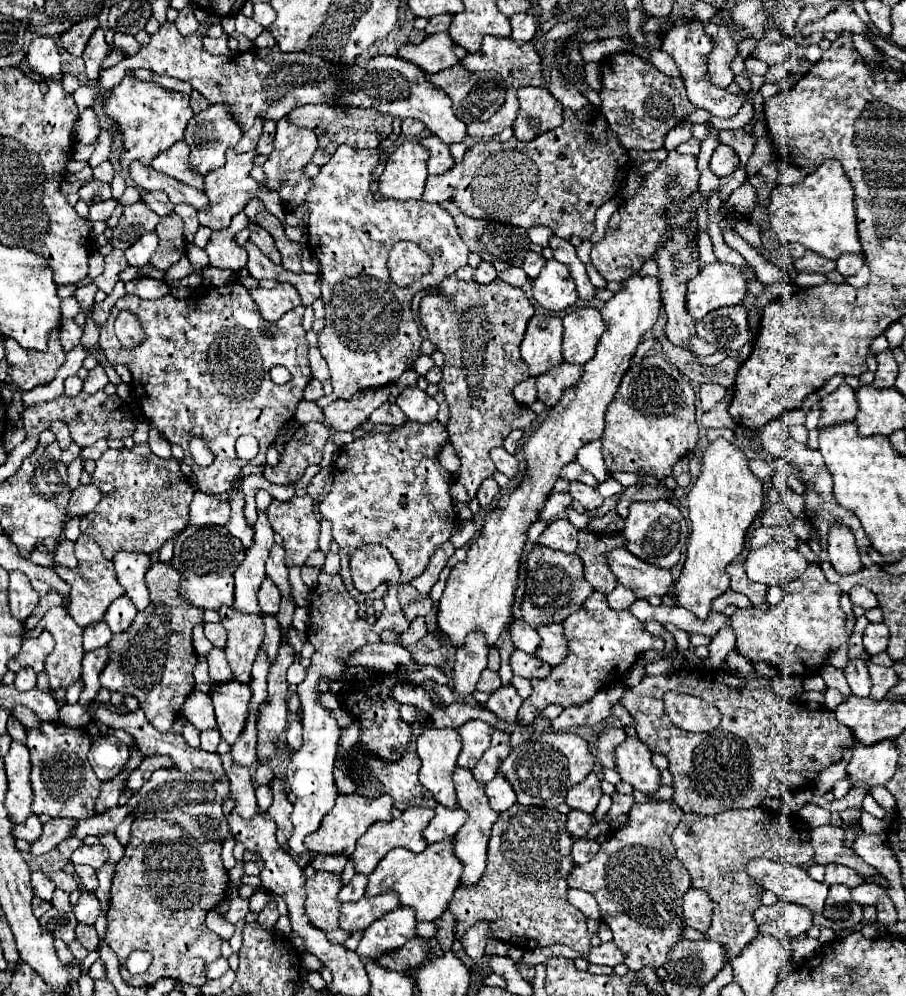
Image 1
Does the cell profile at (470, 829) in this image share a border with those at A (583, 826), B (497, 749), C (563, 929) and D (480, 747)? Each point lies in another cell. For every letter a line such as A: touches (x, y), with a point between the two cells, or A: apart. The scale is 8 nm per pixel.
A: apart
B: touches (476, 777)
C: touches (486, 854)
D: touches (464, 767)

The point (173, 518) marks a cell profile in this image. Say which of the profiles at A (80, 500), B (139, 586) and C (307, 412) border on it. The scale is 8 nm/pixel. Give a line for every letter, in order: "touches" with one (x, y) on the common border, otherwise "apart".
A: touches (99, 500)
B: touches (131, 550)
C: apart

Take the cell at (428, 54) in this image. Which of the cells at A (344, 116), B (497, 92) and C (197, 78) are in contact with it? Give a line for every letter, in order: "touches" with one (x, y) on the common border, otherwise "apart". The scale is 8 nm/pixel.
A: apart
B: touches (443, 69)
C: touches (413, 63)

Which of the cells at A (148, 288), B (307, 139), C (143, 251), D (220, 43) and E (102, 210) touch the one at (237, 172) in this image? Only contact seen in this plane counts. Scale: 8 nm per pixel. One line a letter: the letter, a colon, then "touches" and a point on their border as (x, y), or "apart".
A: apart
B: touches (275, 190)
C: apart
D: apart
E: apart

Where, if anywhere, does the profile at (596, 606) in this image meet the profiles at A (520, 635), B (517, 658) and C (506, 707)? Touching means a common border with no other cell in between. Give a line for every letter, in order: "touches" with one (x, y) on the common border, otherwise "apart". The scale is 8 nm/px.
A: apart
B: touches (544, 677)
C: touches (518, 709)

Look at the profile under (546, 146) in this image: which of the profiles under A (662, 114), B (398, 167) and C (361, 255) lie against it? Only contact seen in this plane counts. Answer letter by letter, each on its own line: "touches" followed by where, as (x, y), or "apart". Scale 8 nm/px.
A: touches (611, 129)
B: touches (424, 187)
C: touches (431, 202)

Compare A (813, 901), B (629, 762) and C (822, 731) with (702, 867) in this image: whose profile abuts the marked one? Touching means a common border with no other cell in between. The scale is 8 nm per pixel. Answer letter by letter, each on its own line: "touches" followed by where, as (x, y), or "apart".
A: touches (769, 859)
B: apart
C: touches (721, 811)

